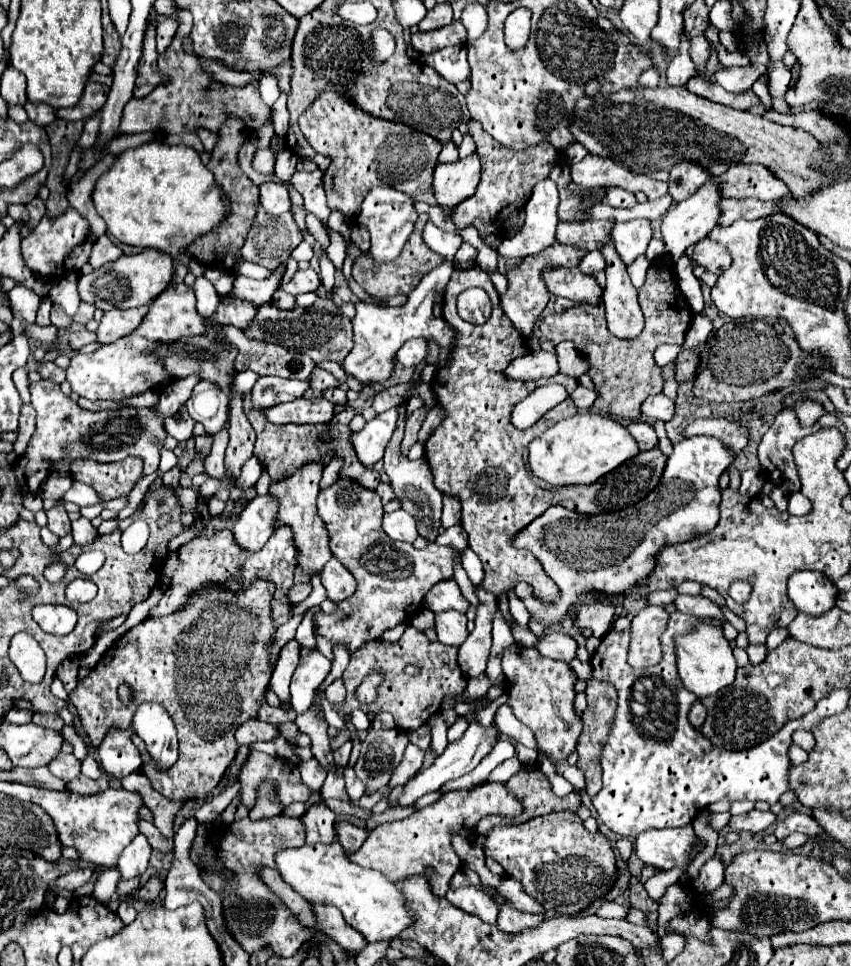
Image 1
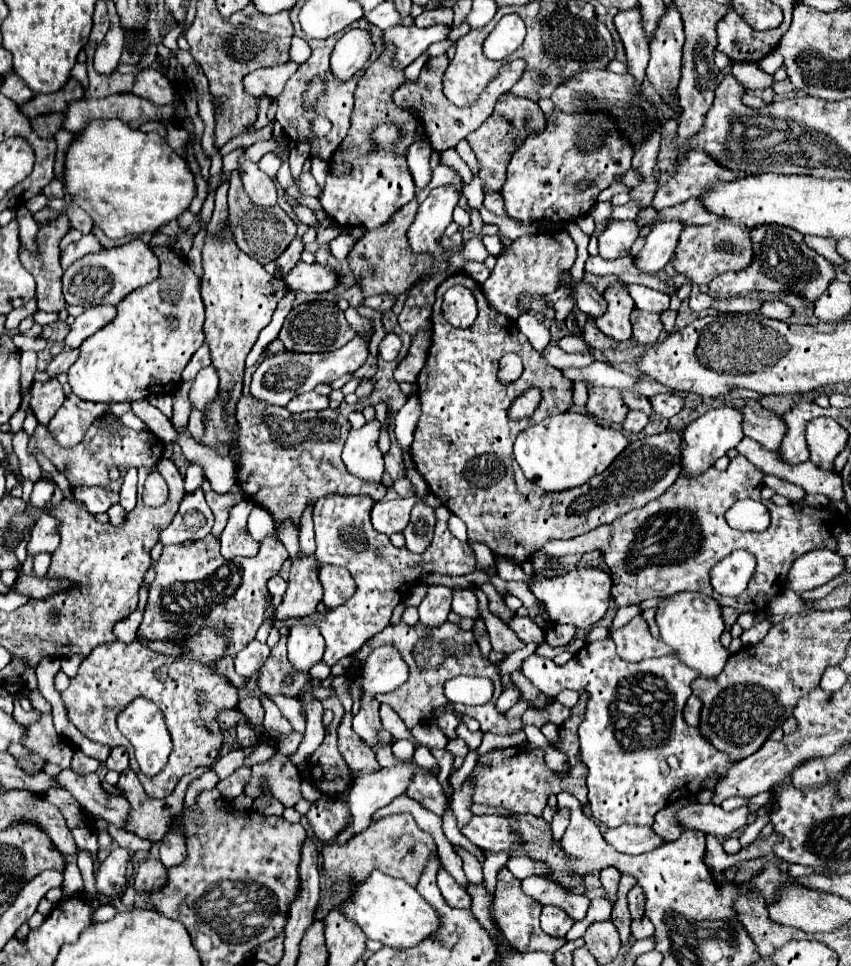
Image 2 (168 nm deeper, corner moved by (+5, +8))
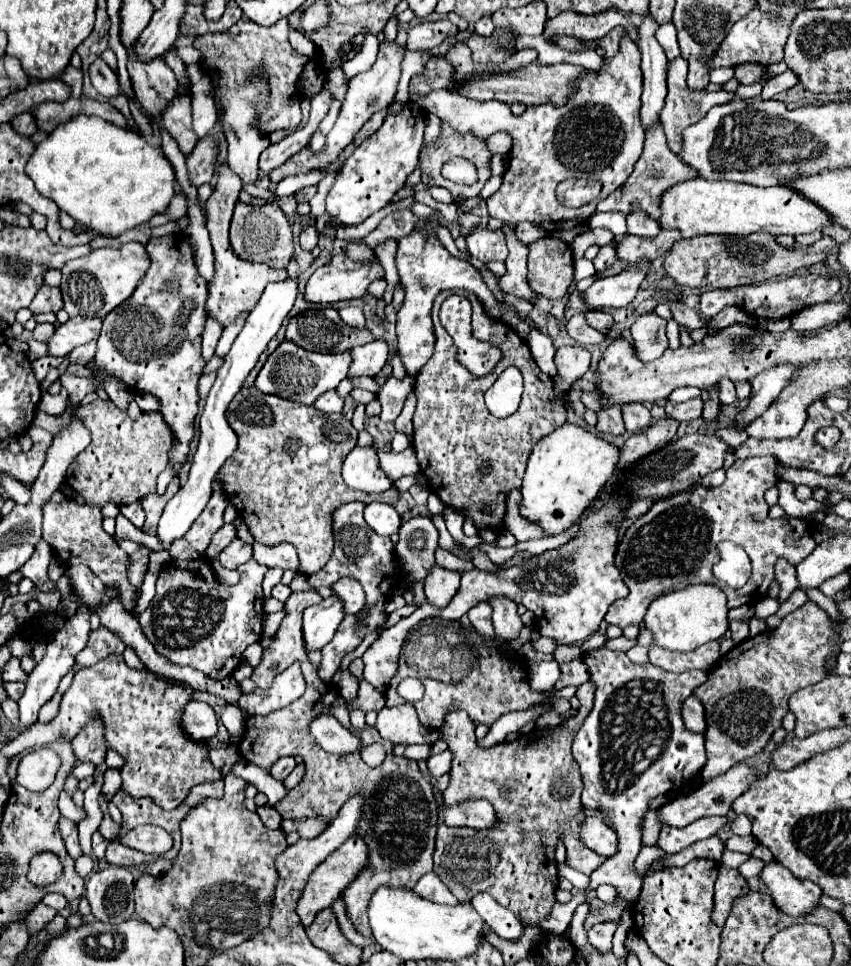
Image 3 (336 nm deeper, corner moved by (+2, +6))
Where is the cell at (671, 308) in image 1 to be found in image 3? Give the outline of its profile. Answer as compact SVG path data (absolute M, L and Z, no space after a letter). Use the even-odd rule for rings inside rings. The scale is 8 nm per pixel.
M610 405L598 411L598 425L596 431L606 435L624 435L624 421L620 415L620 405Z

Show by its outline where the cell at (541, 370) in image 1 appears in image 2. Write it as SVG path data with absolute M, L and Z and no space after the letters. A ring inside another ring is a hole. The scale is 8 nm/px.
M547 345L545 351L543 351L543 357L551 367L557 367L557 369L571 369L571 367L583 369L583 367L587 367L595 361L593 355L565 353L561 347L555 347L555 345Z

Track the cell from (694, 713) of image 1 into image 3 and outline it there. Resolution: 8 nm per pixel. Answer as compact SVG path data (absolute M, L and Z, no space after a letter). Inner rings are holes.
M694 695L688 697L682 705L682 719L688 731L692 733L704 733L706 731L706 719L704 719L704 705Z

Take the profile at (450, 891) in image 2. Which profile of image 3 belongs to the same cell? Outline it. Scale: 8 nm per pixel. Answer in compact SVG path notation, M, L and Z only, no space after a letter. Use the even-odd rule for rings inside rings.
M426 873L420 877L420 881L414 885L414 891L432 901L432 903L446 903L446 905L456 905L458 899L450 893L450 889L436 877L436 873Z

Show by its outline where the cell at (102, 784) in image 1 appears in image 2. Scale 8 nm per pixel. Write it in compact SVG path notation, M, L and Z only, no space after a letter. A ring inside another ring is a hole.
M75 751L73 755L73 761L71 761L71 769L79 775L85 775L85 773L95 773L99 769L101 761L99 759L93 759L93 757L87 757L83 751Z

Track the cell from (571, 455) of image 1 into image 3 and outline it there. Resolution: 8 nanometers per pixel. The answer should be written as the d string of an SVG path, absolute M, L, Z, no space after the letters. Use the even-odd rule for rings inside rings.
M564 423L532 449L520 489L520 515L532 525L538 525L546 537L570 529L578 517L590 509L590 503L598 497L602 485L612 477L618 453L620 449L602 437L578 425Z

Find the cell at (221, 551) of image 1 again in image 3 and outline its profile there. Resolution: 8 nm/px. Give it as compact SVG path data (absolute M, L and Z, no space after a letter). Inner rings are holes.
M252 559L238 567L238 585L224 585L212 575L212 571L202 575L200 571L172 565L160 573L156 595L148 609L138 615L138 623L156 653L166 657L170 663L190 665L206 677L220 681L236 671L238 663L242 663L240 657L244 649L262 637L264 595L260 583L266 571L266 565Z

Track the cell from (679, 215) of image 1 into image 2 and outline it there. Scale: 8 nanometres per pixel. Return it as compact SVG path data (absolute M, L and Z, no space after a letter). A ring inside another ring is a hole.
M661 219L661 223L653 225L653 231L647 235L647 243L639 253L635 265L639 271L657 271L663 269L671 259L677 247L677 239L685 227L677 221Z

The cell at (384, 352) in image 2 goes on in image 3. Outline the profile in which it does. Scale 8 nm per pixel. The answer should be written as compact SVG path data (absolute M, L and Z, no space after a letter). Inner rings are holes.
M376 339L368 345L356 347L350 351L352 355L352 365L348 369L348 377L362 377L362 375L370 375L376 377L380 373L380 369L384 367L384 363L388 361L388 345L382 339Z

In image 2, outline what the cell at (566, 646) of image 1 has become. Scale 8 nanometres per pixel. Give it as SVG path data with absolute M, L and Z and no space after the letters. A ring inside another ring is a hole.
M515 617L513 621L509 621L509 627L517 633L517 637L523 643L535 643L535 645L545 643L545 631L537 623L533 623L529 617Z

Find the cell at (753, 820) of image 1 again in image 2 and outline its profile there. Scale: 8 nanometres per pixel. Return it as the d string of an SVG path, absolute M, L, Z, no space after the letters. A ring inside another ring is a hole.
M693 803L693 805L687 805L685 809L681 809L677 813L677 819L679 819L679 823L683 823L683 827L687 825L687 829L697 829L707 835L729 837L733 831L741 829L747 823L749 815L751 815L749 807L725 811L721 805Z

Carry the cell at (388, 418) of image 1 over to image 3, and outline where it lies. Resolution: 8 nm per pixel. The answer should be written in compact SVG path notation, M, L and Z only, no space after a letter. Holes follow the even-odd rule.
M354 447L344 461L342 477L350 489L366 493L382 493L392 487L392 481L378 465L376 449L372 447Z

